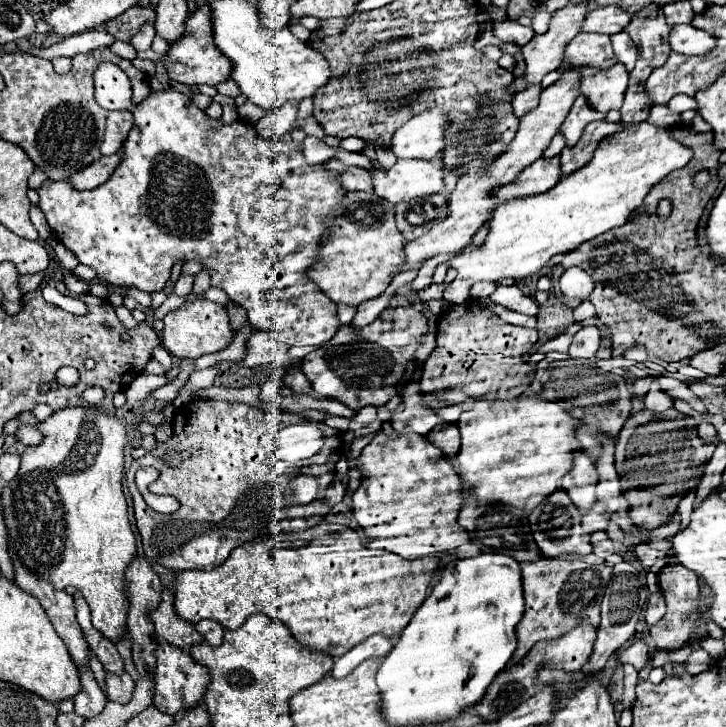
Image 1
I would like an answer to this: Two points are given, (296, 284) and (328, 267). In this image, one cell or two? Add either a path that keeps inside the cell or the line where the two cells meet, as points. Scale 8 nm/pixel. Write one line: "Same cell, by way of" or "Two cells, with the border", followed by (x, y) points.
Two cells, with the border (333, 228), (326, 232), (326, 236), (323, 239), (318, 264), (310, 269), (308, 273), (309, 277), (319, 286), (319, 289), (333, 303), (338, 304)

